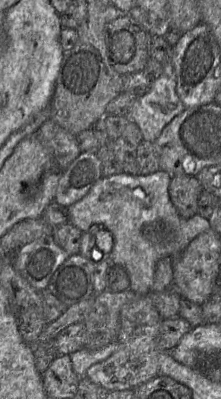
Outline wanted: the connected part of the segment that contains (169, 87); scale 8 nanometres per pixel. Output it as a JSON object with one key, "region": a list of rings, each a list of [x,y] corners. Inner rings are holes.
{"region":[[[172,63],[161,64],[162,74],[152,80],[145,94],[136,98],[128,115],[139,127],[143,140],[150,142],[154,142],[163,128],[185,109],[176,93],[176,76]]]}

